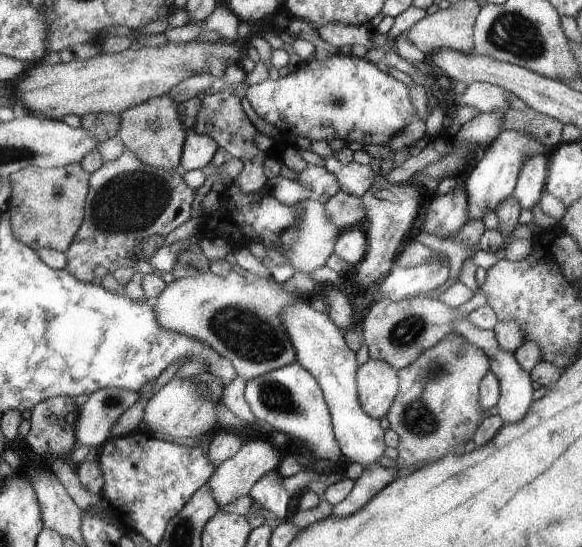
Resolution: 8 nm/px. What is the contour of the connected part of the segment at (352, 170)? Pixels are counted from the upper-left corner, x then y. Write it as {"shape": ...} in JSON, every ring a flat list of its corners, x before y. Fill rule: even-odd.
{"shape":[[334,154,332,158,325,158,325,167,338,175,342,183,342,191,354,196,363,197,374,180,378,178,374,174,374,168,370,165,362,165,352,161,343,163]]}

